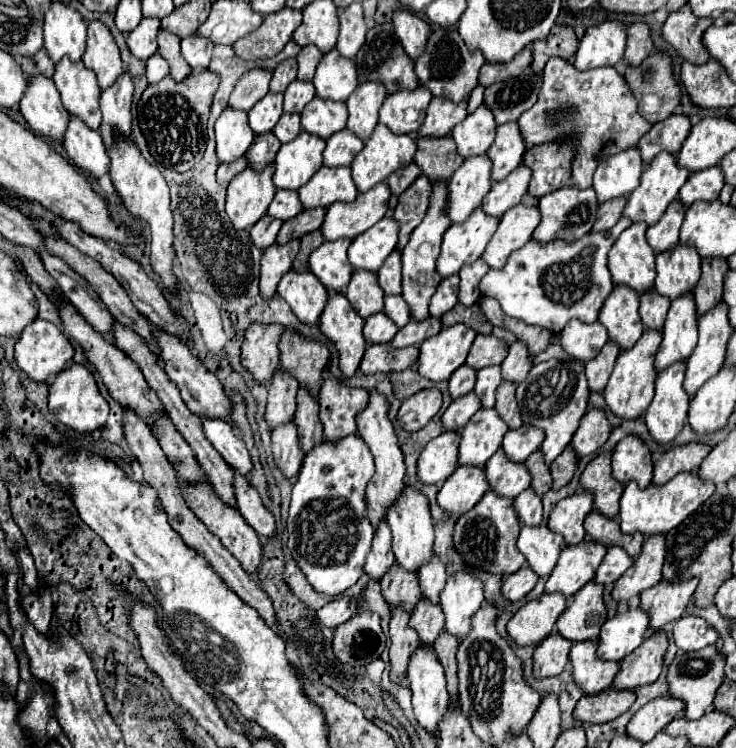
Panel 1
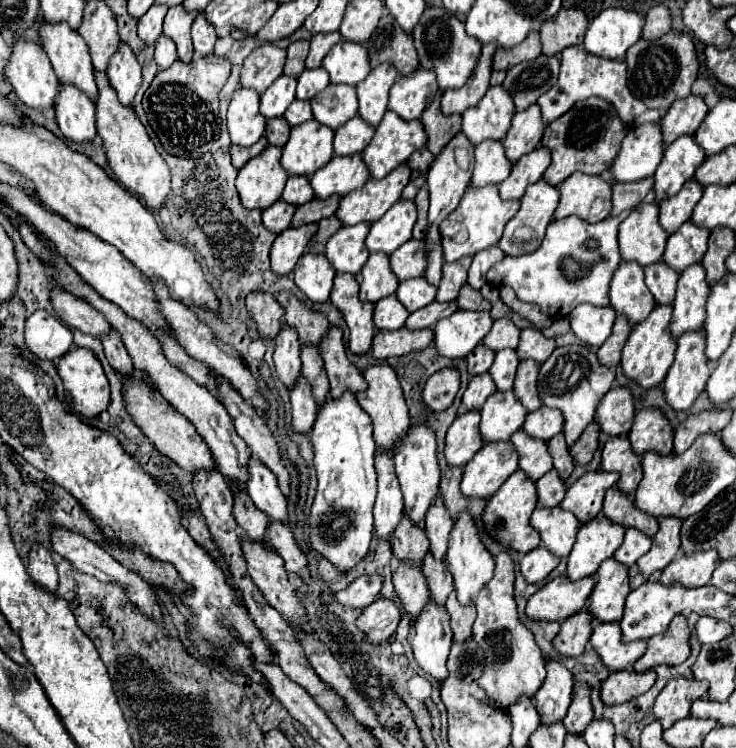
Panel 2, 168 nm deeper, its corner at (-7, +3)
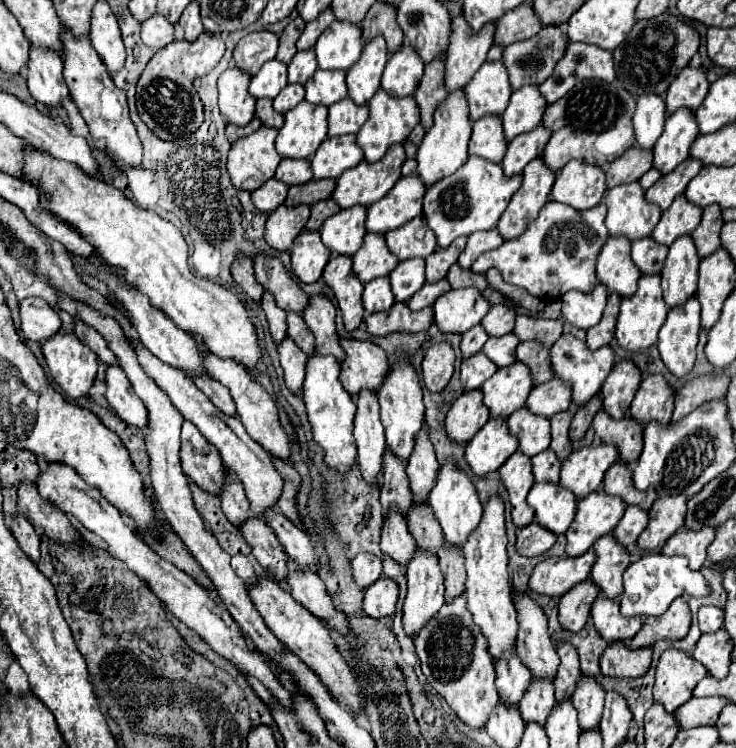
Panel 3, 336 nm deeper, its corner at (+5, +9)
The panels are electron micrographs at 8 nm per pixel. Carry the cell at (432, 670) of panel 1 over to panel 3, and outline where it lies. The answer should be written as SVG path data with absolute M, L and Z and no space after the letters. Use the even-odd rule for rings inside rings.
M416 547L416 553L412 555L412 561L406 565L408 571L408 595L404 601L404 631L412 637L428 623L430 617L434 617L444 603L444 575L440 573L438 557L434 553L428 553L428 549Z

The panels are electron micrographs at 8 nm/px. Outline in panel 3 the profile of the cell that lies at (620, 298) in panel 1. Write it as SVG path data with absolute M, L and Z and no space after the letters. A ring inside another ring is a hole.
M610 237L598 255L596 275L608 291L616 291L622 297L632 295L638 289L640 271L630 257L630 241L624 241L624 237Z

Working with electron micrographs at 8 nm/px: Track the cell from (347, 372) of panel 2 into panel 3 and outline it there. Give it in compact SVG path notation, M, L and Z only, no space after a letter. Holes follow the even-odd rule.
M310 295L302 317L316 337L316 351L330 353L338 361L342 361L344 351L342 351L338 335L336 335L336 323L334 323L336 309L334 309L332 301L326 295Z

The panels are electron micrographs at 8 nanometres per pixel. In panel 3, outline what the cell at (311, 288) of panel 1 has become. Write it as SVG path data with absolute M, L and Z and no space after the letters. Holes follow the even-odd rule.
M302 231L296 237L292 245L292 271L304 283L318 281L328 259L328 247L320 241L318 231Z

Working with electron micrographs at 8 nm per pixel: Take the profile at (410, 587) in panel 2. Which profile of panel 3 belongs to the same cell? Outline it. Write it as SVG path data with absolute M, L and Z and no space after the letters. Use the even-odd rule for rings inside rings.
M392 509L388 517L382 521L382 533L380 533L380 547L382 553L396 559L402 567L408 565L412 559L412 553L416 549L416 541L412 541L412 533L408 533L406 519Z

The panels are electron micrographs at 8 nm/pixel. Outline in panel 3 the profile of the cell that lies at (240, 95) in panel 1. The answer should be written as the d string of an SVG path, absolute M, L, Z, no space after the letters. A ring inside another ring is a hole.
M254 31L244 35L234 49L234 65L250 75L256 75L258 69L276 57L278 35L270 31Z

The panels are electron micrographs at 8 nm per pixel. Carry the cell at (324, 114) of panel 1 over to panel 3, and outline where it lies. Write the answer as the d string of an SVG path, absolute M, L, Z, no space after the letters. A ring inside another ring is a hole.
M318 69L312 79L306 81L306 101L308 103L320 103L320 105L332 105L340 99L344 99L346 93L346 73L328 73L324 69Z

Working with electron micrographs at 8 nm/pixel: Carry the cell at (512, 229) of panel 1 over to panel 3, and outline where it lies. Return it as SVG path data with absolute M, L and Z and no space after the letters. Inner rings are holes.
M536 157L524 167L522 187L510 199L506 213L500 217L496 229L504 239L514 239L524 233L528 223L538 217L538 211L548 201L556 173L550 171L542 157Z

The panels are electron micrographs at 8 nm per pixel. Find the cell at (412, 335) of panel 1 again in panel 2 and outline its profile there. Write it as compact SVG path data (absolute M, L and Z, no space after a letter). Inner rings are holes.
M456 301L450 303L430 303L422 309L418 309L416 313L410 313L410 317L406 319L406 329L410 331L420 331L420 329L432 329L440 319L452 315L458 309Z

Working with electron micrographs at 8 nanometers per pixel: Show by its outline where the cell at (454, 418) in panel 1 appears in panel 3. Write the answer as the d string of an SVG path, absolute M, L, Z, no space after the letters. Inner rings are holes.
M482 351L476 353L474 357L468 357L462 361L462 373L460 373L460 381L464 391L472 391L472 389L480 389L482 383L486 379L490 379L496 373L496 365L494 361L490 361Z

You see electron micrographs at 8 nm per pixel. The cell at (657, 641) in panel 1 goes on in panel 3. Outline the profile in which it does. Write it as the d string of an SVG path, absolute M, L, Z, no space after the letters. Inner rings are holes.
M684 597L672 601L668 611L660 617L646 617L642 629L632 637L630 647L650 647L660 639L682 639L690 629L692 613Z

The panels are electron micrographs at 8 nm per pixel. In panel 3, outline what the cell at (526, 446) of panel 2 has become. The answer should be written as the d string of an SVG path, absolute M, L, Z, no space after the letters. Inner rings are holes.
M526 407L516 409L512 417L508 417L510 433L518 437L520 451L528 457L538 455L540 451L550 447L550 419L548 417L536 417L534 413L528 413Z

